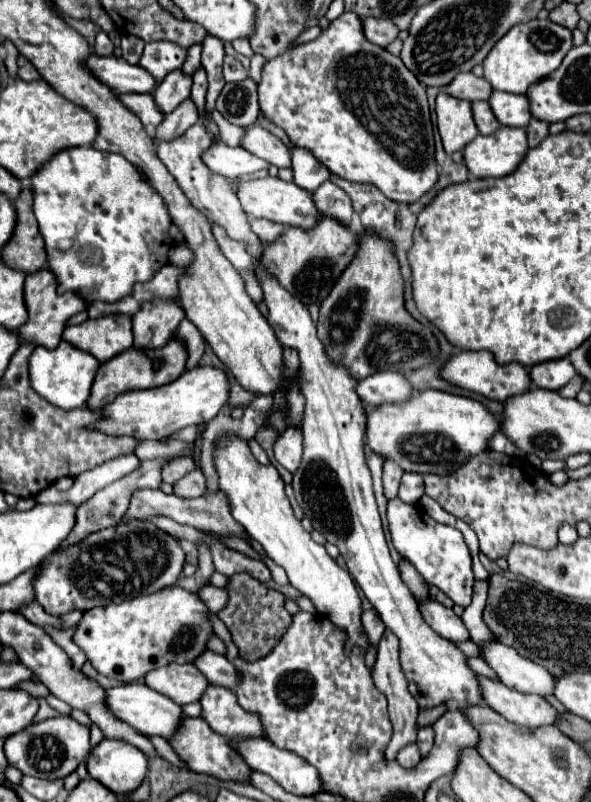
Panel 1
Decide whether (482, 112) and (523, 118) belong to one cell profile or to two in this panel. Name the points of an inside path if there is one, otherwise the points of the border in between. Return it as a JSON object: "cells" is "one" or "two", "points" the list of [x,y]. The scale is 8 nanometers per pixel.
{"cells":"two","points":[[488,101],[490,108],[492,108],[493,115],[496,117],[496,120],[501,124],[501,126]]}

